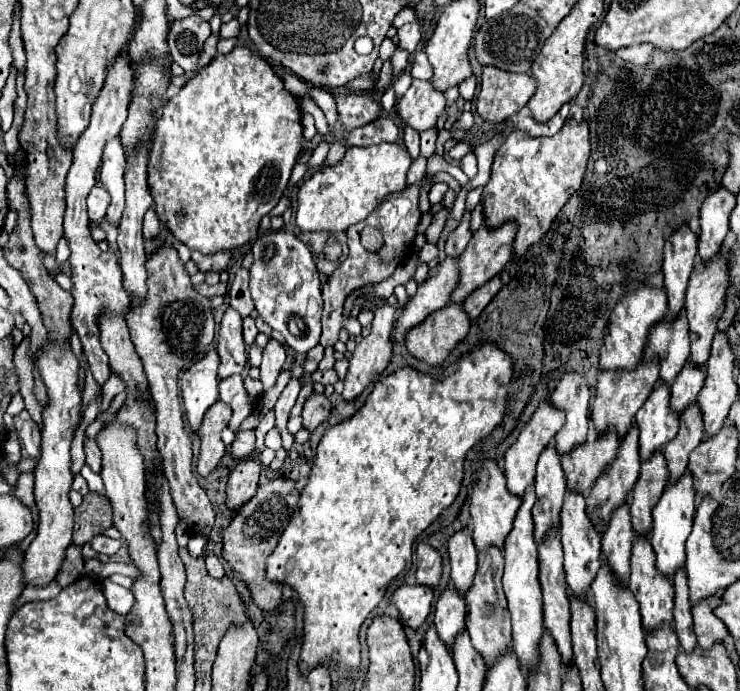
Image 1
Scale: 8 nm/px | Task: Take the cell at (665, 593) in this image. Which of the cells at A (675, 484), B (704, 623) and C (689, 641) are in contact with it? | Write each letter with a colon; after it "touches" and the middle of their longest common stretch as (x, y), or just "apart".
A: touches (655, 559)
B: apart
C: touches (673, 600)

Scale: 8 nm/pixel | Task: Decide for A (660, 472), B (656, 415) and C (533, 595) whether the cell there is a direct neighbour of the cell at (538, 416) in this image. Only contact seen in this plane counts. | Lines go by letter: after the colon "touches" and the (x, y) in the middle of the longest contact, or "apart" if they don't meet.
A: apart
B: apart
C: touches (525, 489)

